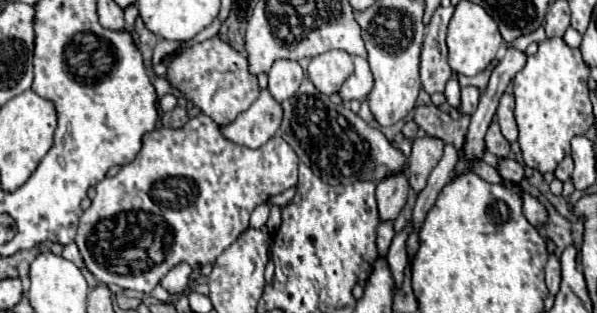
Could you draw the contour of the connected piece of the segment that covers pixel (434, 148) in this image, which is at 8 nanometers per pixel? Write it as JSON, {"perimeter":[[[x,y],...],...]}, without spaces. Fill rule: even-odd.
{"perimeter":[[[421,137],[413,141],[413,151],[409,155],[409,167],[405,169],[405,175],[415,193],[425,189],[429,173],[443,155],[443,145],[445,143],[437,137]]]}

